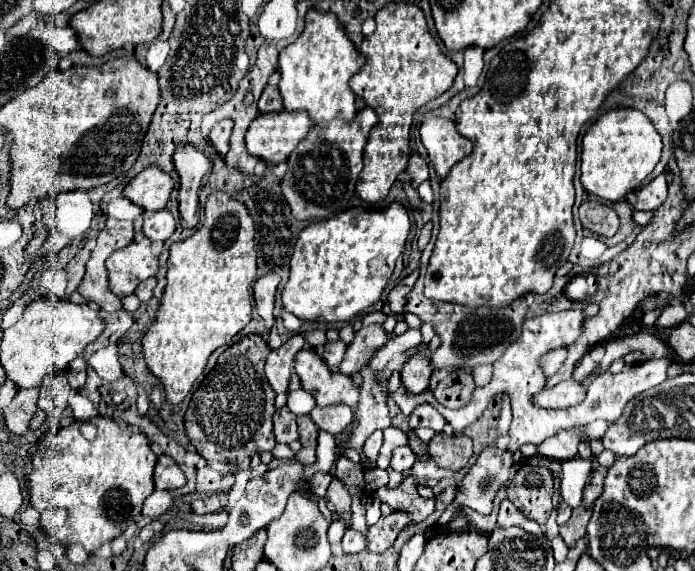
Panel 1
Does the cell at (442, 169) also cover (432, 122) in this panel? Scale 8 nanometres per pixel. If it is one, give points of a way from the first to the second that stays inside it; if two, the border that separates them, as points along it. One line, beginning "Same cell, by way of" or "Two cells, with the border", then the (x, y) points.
Same cell, by way of (437, 146)

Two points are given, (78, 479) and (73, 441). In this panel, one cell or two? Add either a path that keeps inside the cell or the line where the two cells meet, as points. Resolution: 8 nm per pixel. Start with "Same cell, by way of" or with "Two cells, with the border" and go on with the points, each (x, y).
Same cell, by way of (78, 460)

